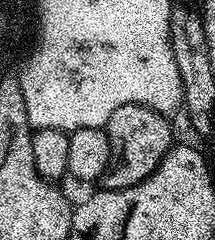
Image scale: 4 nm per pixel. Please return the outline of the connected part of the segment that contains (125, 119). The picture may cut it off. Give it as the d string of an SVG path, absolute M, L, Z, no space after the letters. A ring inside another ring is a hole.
M144 104L118 106L118 110L110 114L106 125L110 142L110 162L102 177L104 188L129 188L142 182L155 170L174 144L168 120L165 113L155 112Z

